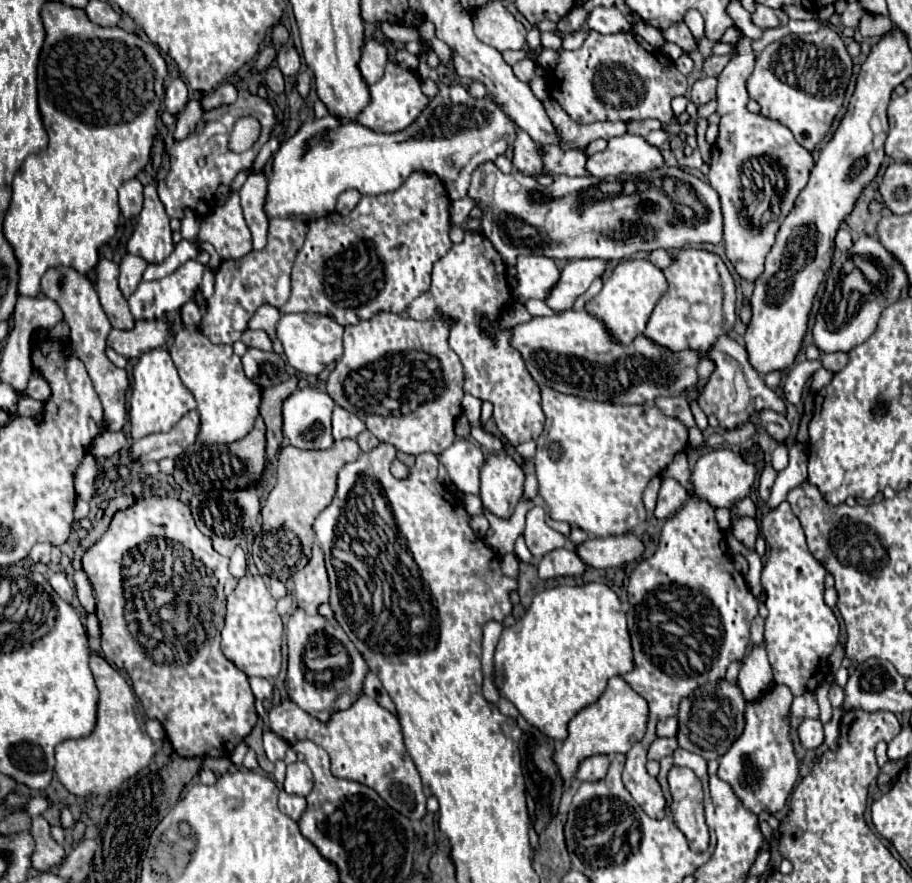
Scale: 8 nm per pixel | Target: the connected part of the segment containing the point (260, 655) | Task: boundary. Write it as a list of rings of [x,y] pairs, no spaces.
[[[243,576],[227,598],[225,628],[221,632],[223,654],[247,676],[259,676],[271,680],[281,668],[281,642],[283,642],[283,622],[275,610],[275,600],[269,594],[261,576]]]

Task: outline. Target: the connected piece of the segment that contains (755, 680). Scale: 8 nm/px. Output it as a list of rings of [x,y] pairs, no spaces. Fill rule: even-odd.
[[[765,642],[755,644],[753,650],[747,654],[747,658],[743,658],[737,684],[747,700],[761,698],[773,686],[773,672],[767,660]]]

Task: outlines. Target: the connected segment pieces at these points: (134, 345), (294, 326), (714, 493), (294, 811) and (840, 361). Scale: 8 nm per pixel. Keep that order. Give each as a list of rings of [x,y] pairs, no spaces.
[[[135,320],[135,328],[129,332],[113,328],[111,334],[107,336],[107,346],[113,348],[123,358],[135,360],[143,352],[163,346],[169,338],[169,328],[171,326],[161,320],[155,320],[155,322]]]
[[[299,312],[299,314],[283,314],[277,324],[277,338],[283,344],[283,352],[287,362],[301,374],[317,376],[325,366],[337,362],[343,356],[343,326],[339,326],[331,316]]]
[[[723,448],[723,450],[713,450],[703,454],[697,464],[691,470],[691,482],[693,482],[693,494],[699,500],[709,502],[713,508],[731,508],[739,500],[747,498],[751,492],[751,486],[755,482],[757,468],[741,458],[741,454]]]
[[[281,790],[279,794],[279,810],[283,814],[287,814],[293,820],[299,820],[301,814],[305,812],[305,798],[303,796],[295,796],[295,794],[287,794],[285,790]]]
[[[833,352],[833,354],[823,354],[821,356],[823,368],[827,368],[829,372],[837,374],[839,370],[843,370],[843,366],[849,362],[849,356],[845,352]]]

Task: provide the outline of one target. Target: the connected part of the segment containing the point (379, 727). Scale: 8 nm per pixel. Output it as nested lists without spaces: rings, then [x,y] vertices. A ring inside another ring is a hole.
[[[361,696],[349,710],[331,716],[329,724],[309,718],[307,712],[297,708],[293,702],[283,702],[269,712],[269,726],[283,740],[313,740],[325,748],[331,756],[331,772],[337,778],[355,780],[373,788],[391,808],[417,822],[425,816],[425,794],[419,772],[405,750],[399,720],[381,708],[373,698]]]

